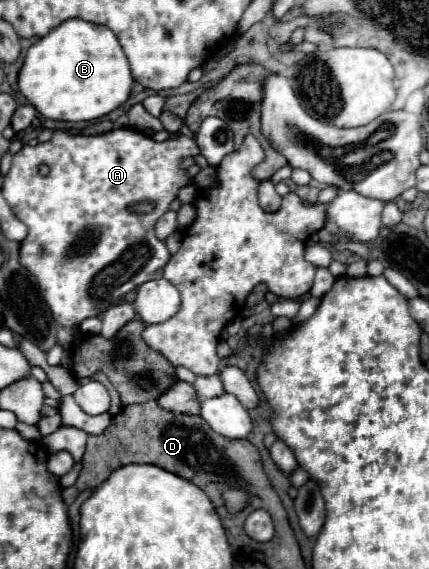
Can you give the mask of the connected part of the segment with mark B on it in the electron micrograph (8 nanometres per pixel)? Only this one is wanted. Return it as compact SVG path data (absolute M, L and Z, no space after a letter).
M66 20L32 44L18 76L18 88L30 104L42 116L62 122L90 122L110 114L128 100L132 84L130 64L116 34L84 20Z

